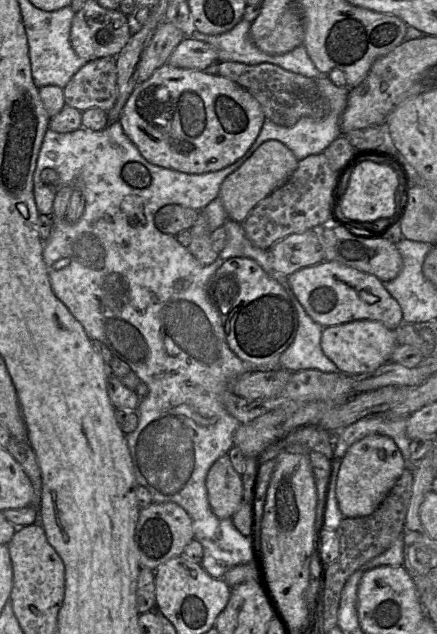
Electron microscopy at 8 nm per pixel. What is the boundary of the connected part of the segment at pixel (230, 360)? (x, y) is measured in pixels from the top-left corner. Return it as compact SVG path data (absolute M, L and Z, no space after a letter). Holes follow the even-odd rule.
M242 19L225 33L211 35L195 30L188 38L213 46L217 51L219 62L233 61L248 65L270 63L315 79L329 103L328 114L324 118L302 117L291 127L277 125L266 118L256 140L240 159L219 171L202 174L188 174L151 164L125 134L119 121L110 123L100 131L80 127L69 133L58 133L48 129L33 174L34 199L41 215L52 215L56 193L64 185L80 189L84 195L85 208L80 219L74 223L68 222L66 218L52 220L50 236L43 243L43 260L52 290L80 322L91 340L103 342L114 357L127 363L131 371L147 385L148 394L140 400L137 408L138 426L132 433L126 435L137 486L145 487L153 502L173 502L188 513L194 539L203 547L201 566L212 578L222 578L233 566L250 562L254 544L254 536L242 535L233 525L231 518L219 519L213 514L205 484L211 465L222 455L228 454L233 446L233 435L240 425L238 420L225 409L223 395L226 391L230 391L229 385L233 379L253 370L228 346L220 317L208 298L207 284L220 267L222 260L244 257L256 261L290 295L298 312L298 330L293 342L281 354L279 368L291 372L305 369L339 372L336 365L322 351L323 327L305 311L291 289L289 276L274 269L270 251L255 246L249 240L242 223L232 219L225 222L227 243L219 253L219 260L209 265L201 264L188 247L177 241L175 235L163 233L155 226L154 217L157 211L166 205L176 204L202 211L210 202L219 198L223 181L267 140L282 142L300 161L307 156L322 153L342 135L340 120L347 104L349 88L334 85L327 75L322 74L315 67L302 44L280 55L270 55L261 51L250 37L250 26L251 22ZM45 168L54 169L58 173L59 186L47 185L41 181L40 174Z

